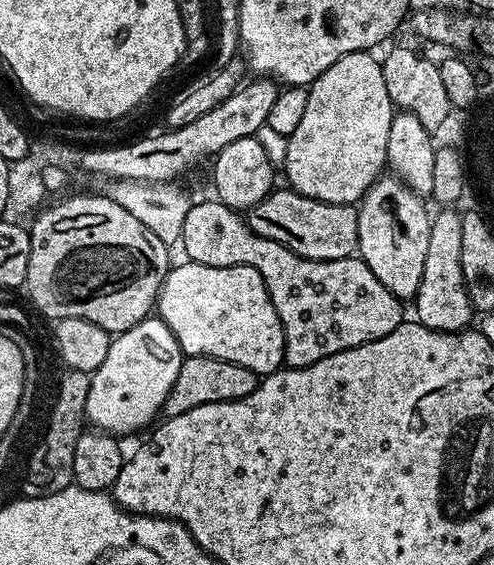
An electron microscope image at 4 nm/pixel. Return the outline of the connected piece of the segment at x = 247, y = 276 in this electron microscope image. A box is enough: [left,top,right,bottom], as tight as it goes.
[156,260,284,376]

